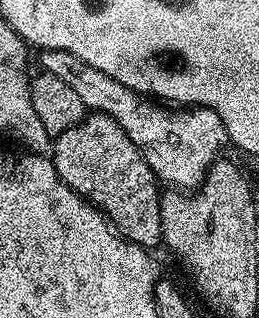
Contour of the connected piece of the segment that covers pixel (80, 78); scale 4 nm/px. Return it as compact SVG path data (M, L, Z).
M41 50L39 56L40 69L64 80L77 93L79 100L83 100L86 111L106 114L117 121L119 128L131 136L133 143L145 155L149 167L166 187L196 191L209 167L222 157L221 149L227 146L227 135L223 120L219 120L213 110L205 106L177 108L172 114L164 110L169 108L138 94L133 87L125 86L107 72L101 72L99 68L79 60L79 56L71 56L71 52Z

